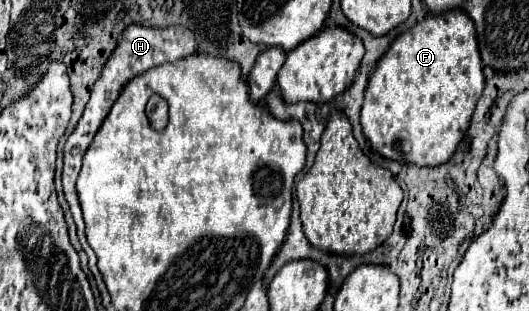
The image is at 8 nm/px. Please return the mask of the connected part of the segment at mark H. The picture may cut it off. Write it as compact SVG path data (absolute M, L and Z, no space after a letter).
M130 24L124 28L124 32L120 34L120 40L114 48L114 52L110 54L108 62L104 64L102 68L102 74L100 78L94 82L92 86L92 92L90 92L90 100L84 108L84 114L82 118L78 120L78 126L76 130L68 136L66 140L66 146L64 146L64 168L62 168L62 186L64 186L64 196L66 196L66 202L72 210L72 216L74 216L74 222L78 226L78 238L80 238L80 244L84 248L84 252L88 254L88 266L92 270L92 274L96 276L96 282L98 286L102 286L102 278L100 278L100 272L96 268L96 256L92 252L92 248L88 246L86 242L86 234L84 234L84 220L82 220L82 212L80 212L80 204L78 204L78 196L76 196L76 178L78 178L78 172L80 172L80 166L82 166L82 156L86 152L86 148L90 146L94 134L98 132L98 128L102 126L104 118L108 116L116 96L120 94L122 86L132 80L134 76L154 68L154 66L160 66L160 64L166 64L166 62L176 62L180 58L186 58L190 54L196 52L196 40L194 40L194 34L184 28L184 26L166 26L166 28L152 28L152 26L142 26L142 24Z

